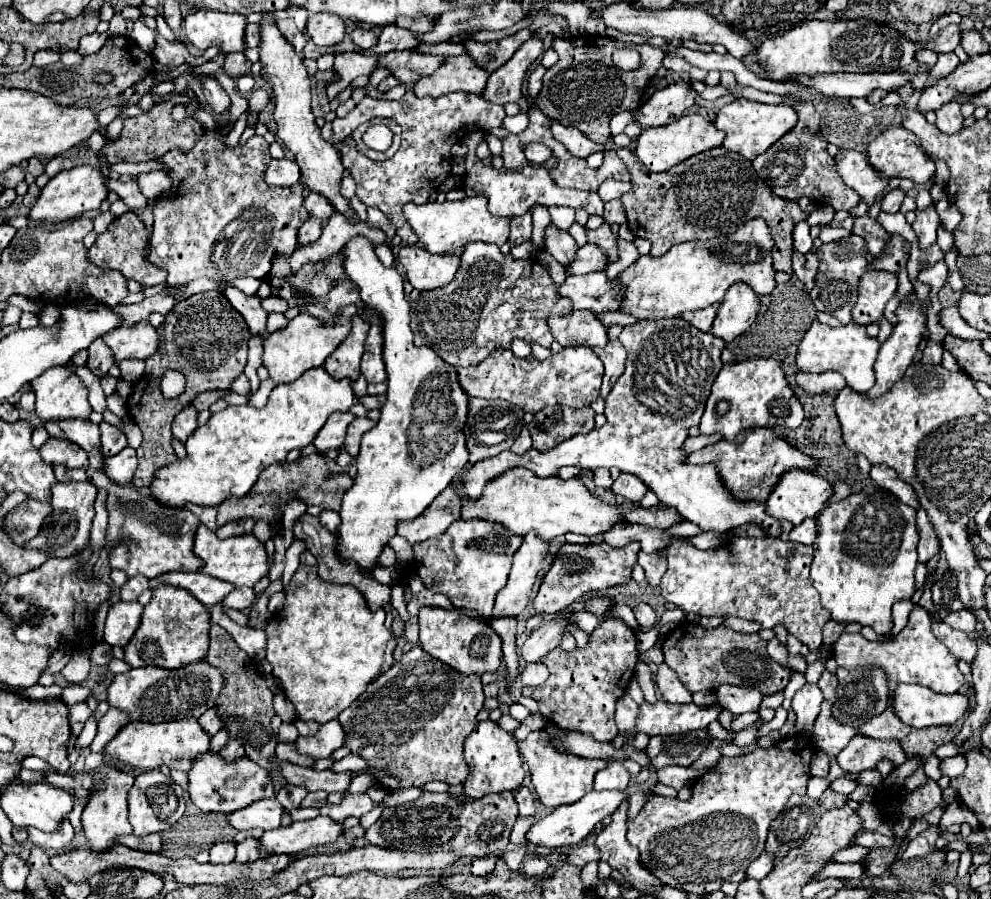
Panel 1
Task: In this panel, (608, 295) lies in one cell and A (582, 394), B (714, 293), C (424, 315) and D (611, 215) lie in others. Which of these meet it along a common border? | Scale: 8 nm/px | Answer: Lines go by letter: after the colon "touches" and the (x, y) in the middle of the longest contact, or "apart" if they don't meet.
A: apart
B: touches (623, 291)
C: touches (567, 298)
D: apart

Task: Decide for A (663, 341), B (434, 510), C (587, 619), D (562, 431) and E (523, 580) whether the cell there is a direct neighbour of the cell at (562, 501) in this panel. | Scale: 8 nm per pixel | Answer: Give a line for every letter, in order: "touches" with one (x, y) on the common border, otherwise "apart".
A: touches (505, 472)
B: touches (460, 507)
C: apart
D: apart
E: touches (536, 534)

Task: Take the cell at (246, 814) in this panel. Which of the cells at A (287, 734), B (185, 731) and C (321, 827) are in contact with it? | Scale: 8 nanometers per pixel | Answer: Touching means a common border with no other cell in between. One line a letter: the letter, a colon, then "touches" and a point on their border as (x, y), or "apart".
A: apart
B: apart
C: touches (273, 828)

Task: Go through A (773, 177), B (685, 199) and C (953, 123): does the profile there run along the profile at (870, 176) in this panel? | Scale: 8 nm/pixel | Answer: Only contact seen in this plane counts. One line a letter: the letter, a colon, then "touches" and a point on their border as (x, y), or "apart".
A: touches (844, 180)
B: apart
C: apart

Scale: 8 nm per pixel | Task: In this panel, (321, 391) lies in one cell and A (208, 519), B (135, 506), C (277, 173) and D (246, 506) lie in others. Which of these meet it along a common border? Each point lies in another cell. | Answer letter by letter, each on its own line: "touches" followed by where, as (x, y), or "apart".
A: touches (200, 505)
B: touches (163, 504)
C: apart
D: touches (253, 486)

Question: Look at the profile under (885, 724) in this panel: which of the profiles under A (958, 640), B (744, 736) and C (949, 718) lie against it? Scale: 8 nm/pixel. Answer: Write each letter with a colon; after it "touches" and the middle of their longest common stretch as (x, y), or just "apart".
A: apart
B: apart
C: touches (899, 718)

